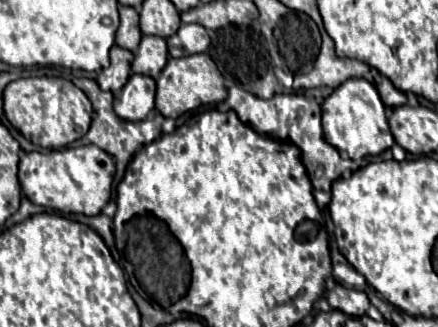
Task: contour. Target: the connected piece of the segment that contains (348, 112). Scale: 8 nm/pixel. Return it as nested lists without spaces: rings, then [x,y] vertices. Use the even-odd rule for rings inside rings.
[[[349,78],[339,88],[333,90],[331,96],[323,102],[323,134],[325,140],[349,156],[351,160],[361,160],[363,156],[377,156],[383,150],[395,144],[389,130],[385,105],[377,92],[377,88],[365,78]]]

